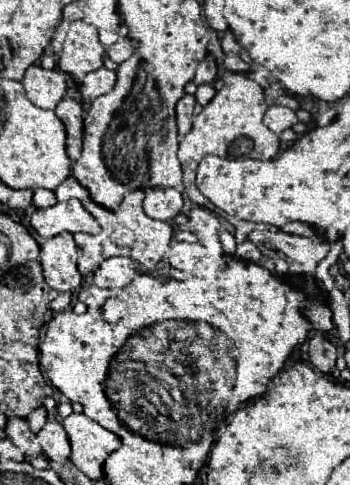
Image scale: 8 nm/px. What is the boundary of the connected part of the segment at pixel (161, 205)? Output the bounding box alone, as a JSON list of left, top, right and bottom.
[143,187,185,221]

